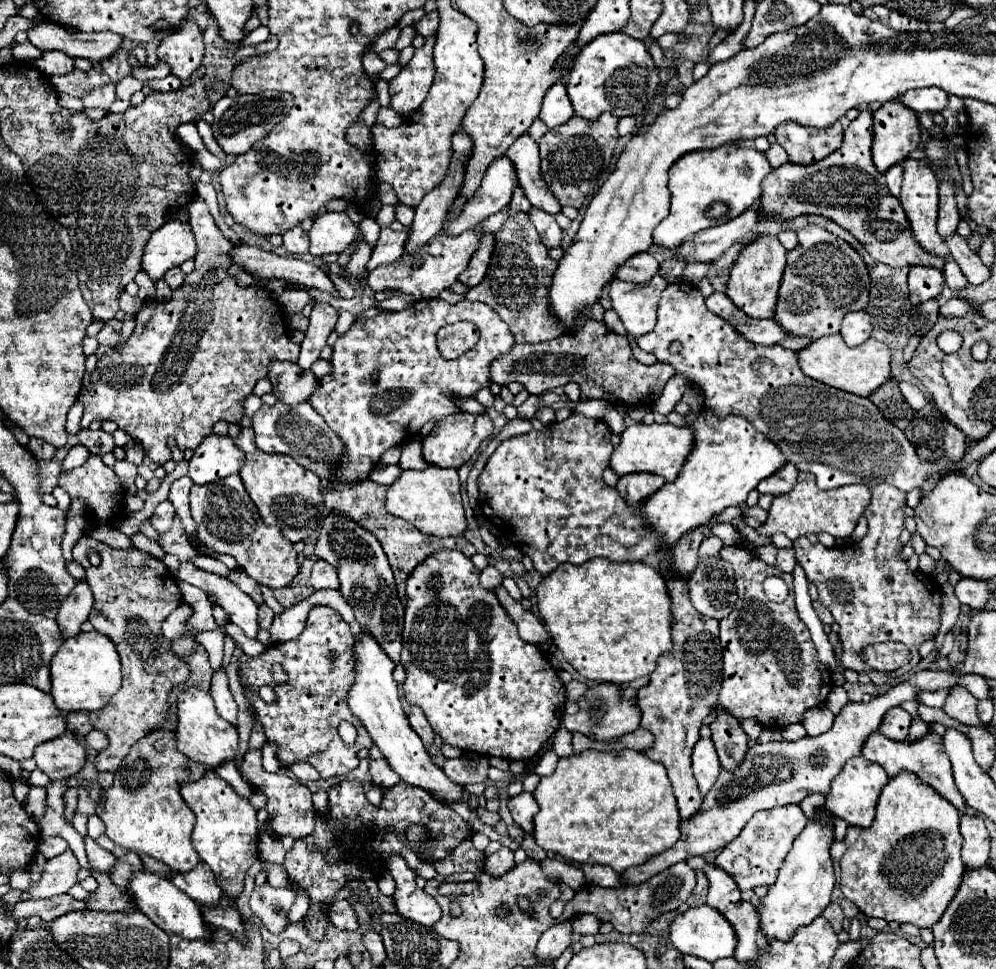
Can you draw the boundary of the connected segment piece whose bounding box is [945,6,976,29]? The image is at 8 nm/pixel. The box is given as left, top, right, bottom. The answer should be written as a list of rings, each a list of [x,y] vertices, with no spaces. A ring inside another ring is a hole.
[[[958,6],[953,14],[945,20],[945,25],[949,29],[953,29],[961,21],[975,16],[976,11],[970,7]]]

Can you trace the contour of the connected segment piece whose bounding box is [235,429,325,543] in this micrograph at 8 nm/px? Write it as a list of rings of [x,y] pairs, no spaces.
[[[243,429],[241,435],[235,439],[235,443],[239,443],[239,447],[243,447],[247,455],[247,461],[239,471],[239,475],[245,483],[247,493],[257,505],[263,523],[277,527],[281,535],[291,543],[309,539],[319,529],[319,523],[325,517],[323,489],[321,489],[319,477],[303,469],[289,455],[271,455],[257,449],[251,429]]]

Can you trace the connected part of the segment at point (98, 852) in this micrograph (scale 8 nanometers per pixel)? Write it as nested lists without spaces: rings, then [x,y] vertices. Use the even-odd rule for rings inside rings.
[[[91,837],[85,839],[85,849],[87,849],[87,859],[89,859],[89,865],[97,871],[103,871],[103,873],[109,873],[115,865],[115,855],[111,851],[105,851],[103,847],[99,847]]]

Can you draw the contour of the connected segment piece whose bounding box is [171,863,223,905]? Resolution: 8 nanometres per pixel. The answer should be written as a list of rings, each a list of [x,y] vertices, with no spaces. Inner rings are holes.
[[[199,863],[189,873],[177,873],[171,881],[199,905],[215,905],[223,895],[223,889],[215,883],[213,871],[205,863]]]

